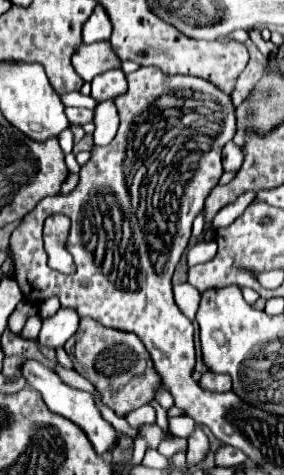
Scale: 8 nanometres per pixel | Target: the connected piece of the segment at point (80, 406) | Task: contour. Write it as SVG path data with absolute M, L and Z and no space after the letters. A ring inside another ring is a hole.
M27 360L27 362L23 364L23 370L21 370L21 372L23 372L27 384L29 384L31 388L35 388L35 390L43 396L43 400L45 400L45 404L47 404L47 408L49 408L51 412L61 414L61 416L65 416L67 420L75 422L75 424L87 434L87 438L91 440L91 444L93 444L93 448L95 448L97 454L109 454L109 452L117 446L117 440L119 440L117 430L115 430L107 420L101 418L101 414L99 414L99 410L97 410L97 406L95 406L95 402L93 402L93 396L91 396L89 392L81 392L81 390L69 388L67 384L61 382L61 378L59 378L53 370L45 368L43 364L39 364L39 362L35 362L35 360Z

